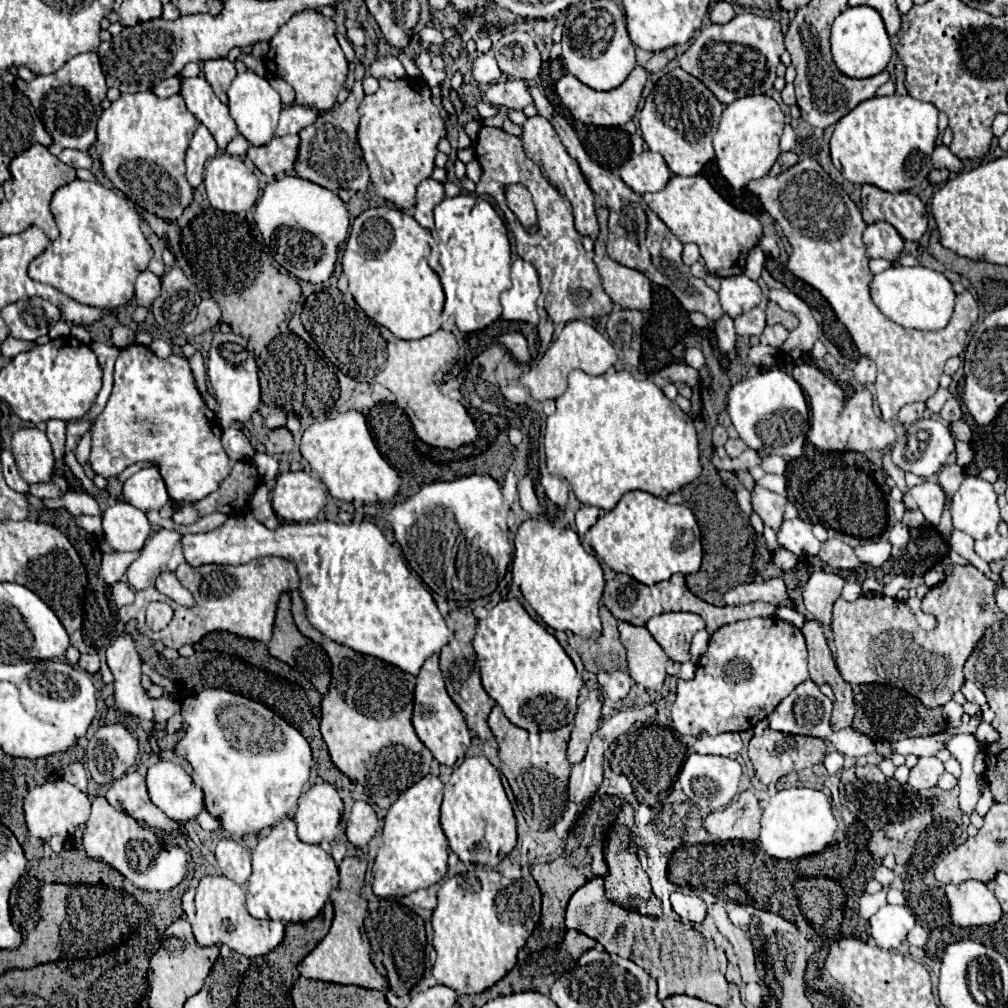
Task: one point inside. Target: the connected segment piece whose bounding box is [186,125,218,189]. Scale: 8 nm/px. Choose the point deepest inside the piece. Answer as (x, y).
(202, 148)

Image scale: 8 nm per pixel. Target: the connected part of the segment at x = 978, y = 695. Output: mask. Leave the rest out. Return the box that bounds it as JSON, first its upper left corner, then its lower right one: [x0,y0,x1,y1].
[962,681,986,705]

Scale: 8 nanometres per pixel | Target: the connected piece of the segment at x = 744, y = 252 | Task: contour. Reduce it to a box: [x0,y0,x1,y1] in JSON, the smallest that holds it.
[642,175,762,277]

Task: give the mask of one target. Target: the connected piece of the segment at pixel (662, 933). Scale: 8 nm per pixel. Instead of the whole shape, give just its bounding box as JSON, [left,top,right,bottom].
[566,877,730,1007]

